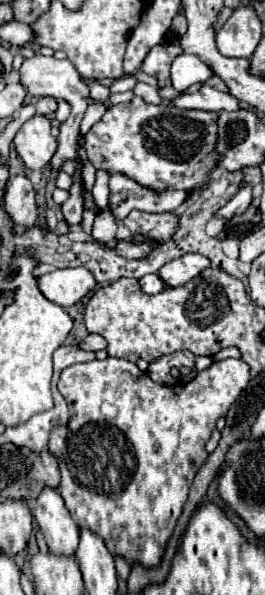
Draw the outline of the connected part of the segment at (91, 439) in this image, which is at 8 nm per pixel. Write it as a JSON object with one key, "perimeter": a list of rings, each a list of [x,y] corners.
{"perimeter":[[[107,357],[105,361],[89,361],[89,363],[79,363],[79,365],[71,365],[61,373],[59,379],[59,393],[65,397],[67,405],[69,405],[69,437],[67,437],[67,449],[65,453],[59,457],[59,469],[61,469],[61,485],[59,485],[59,493],[65,499],[65,507],[69,509],[73,521],[79,527],[87,527],[93,533],[101,535],[105,545],[109,547],[109,551],[113,555],[121,555],[129,565],[143,565],[143,567],[157,567],[163,559],[167,541],[175,529],[175,523],[183,511],[183,505],[187,501],[187,493],[189,487],[193,483],[193,477],[197,473],[197,469],[207,461],[207,451],[205,451],[205,443],[211,437],[211,431],[215,429],[215,423],[219,417],[223,417],[229,407],[235,403],[235,399],[239,397],[239,393],[247,387],[249,383],[249,365],[243,359],[223,359],[213,363],[209,369],[197,373],[197,377],[185,385],[161,385],[155,383],[147,373],[143,373],[135,363],[127,361],[127,359],[115,359],[115,357]]]}

